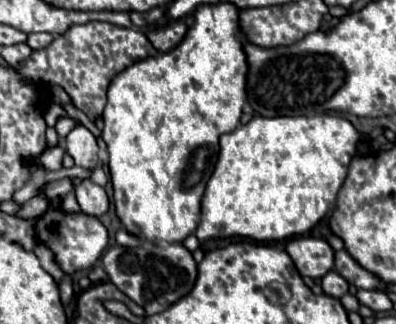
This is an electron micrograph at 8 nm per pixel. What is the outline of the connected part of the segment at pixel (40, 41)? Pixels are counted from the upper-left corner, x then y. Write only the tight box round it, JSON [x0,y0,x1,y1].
[27,33,53,51]

